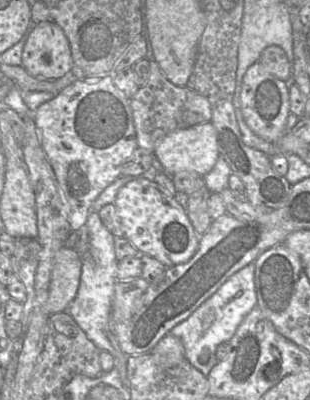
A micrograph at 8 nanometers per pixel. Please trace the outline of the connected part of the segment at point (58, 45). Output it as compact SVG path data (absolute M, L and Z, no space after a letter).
M53 22L35 25L22 52L22 67L36 78L59 79L73 66L69 41Z

